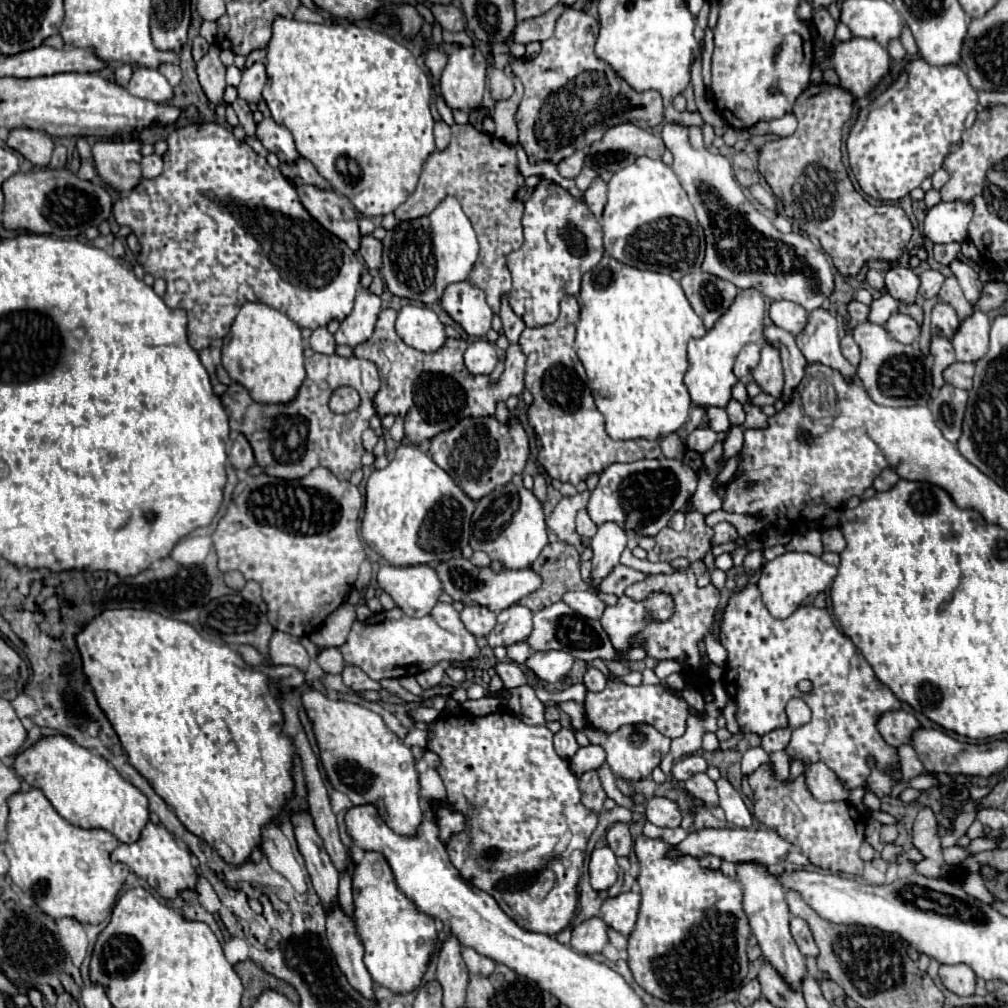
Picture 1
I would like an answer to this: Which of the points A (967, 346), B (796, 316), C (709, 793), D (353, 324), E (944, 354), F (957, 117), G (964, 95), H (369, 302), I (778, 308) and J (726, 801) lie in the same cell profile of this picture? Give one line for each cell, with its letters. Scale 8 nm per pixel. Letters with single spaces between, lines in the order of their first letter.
A
B I
C
D H
E
F G
J

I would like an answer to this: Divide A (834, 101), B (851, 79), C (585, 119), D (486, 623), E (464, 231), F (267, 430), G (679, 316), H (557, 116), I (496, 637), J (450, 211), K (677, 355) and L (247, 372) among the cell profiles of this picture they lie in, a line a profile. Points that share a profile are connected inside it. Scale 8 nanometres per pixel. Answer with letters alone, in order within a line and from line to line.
A
B
C H
D
E J
F
G K
I
L

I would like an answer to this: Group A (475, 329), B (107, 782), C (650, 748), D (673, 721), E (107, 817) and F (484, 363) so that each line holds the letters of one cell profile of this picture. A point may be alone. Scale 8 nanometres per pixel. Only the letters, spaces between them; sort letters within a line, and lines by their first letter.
A
B E
C
D
F

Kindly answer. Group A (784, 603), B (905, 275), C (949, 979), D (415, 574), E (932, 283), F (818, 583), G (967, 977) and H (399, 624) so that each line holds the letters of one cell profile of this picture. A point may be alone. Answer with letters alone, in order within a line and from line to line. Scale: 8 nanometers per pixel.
A F
B
C G
D
E
H

